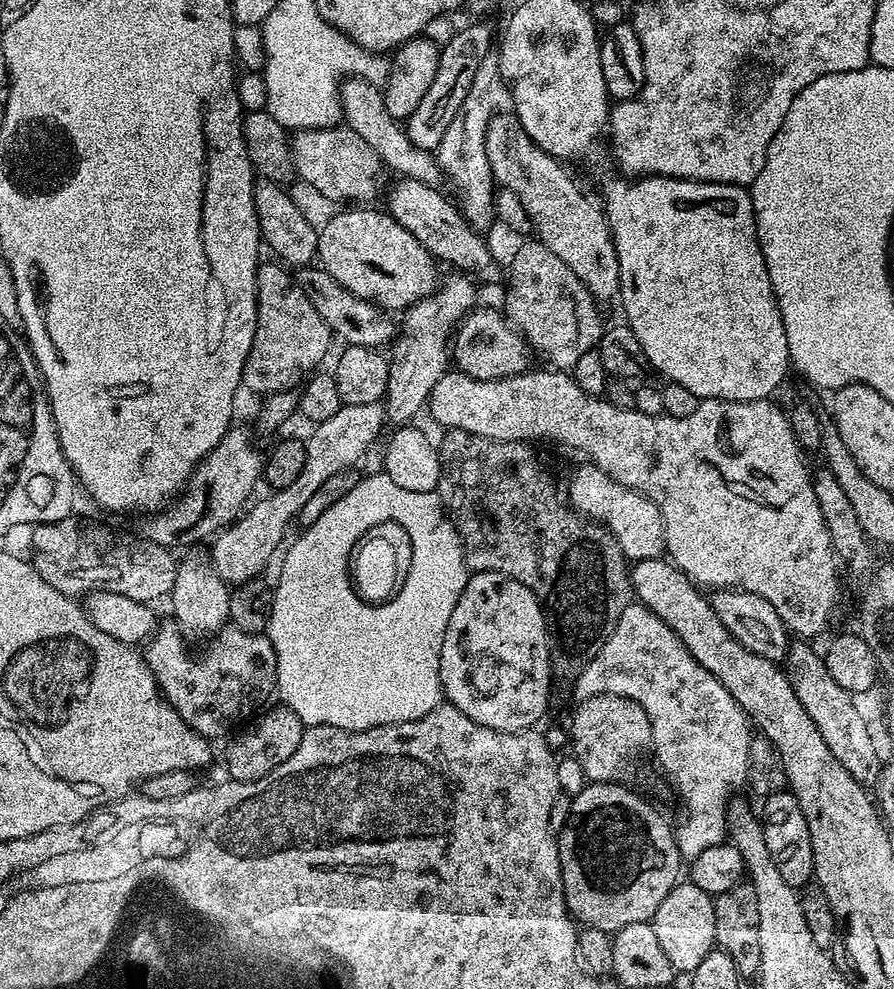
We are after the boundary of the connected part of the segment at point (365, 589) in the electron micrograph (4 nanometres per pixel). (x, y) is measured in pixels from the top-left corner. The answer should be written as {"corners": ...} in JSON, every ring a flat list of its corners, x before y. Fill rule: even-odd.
{"corners":[[384,518,380,522,374,522,366,526,350,544,346,552,346,566,350,566,350,572,356,572,360,594,362,598,382,598,390,600,390,596,400,596,406,590,406,584,410,580,410,572,414,566,414,540,408,532,408,526,396,518]]}

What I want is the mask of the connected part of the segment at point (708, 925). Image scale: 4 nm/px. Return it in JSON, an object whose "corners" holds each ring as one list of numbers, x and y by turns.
{"corners":[[677,882,674,890,662,898,662,906,658,906,650,923,677,973,692,973,698,962,717,947,713,897,691,882]]}

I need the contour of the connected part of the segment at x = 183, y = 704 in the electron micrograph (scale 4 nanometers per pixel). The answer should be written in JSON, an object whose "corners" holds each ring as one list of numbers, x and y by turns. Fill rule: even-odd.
{"corners":[[225,626,219,633,211,637,208,649,201,654,200,660,188,653,185,637,179,627,157,627,155,635,147,641,146,659,148,669,154,674,156,685,160,687,160,695,168,701,168,705,187,722,194,732,200,736,215,738,228,732,243,716,248,716,268,695,273,695,276,688,276,651,267,635,243,633,233,626]]}

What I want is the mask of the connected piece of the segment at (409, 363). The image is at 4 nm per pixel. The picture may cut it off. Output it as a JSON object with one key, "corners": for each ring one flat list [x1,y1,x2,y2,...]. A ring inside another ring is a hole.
{"corners":[[468,274,454,275,458,276,448,276,445,280,443,277,436,291,403,309,404,325,399,325,398,335,391,345,393,348,388,365,386,416,391,423,393,420,393,425,403,426,415,421,415,416,427,405,432,387,449,371,450,341,454,329,477,307,476,284,472,281,475,279]]}

